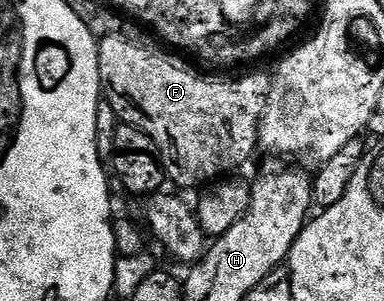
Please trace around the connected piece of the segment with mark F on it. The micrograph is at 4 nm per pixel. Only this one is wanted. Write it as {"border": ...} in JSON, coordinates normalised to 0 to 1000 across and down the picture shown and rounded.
{"border":[[[328,123],[263,126],[255,136],[255,206],[266,319],[315,412],[354,422],[401,465],[445,605],[456,601],[474,628],[505,628],[513,615],[536,621],[607,578],[599,571],[625,558],[674,485],[672,412],[693,362],[706,259],[695,246],[690,256],[682,243],[651,243],[622,269],[555,269],[513,243],[490,206],[451,189],[464,183],[422,163],[378,163]]]}

